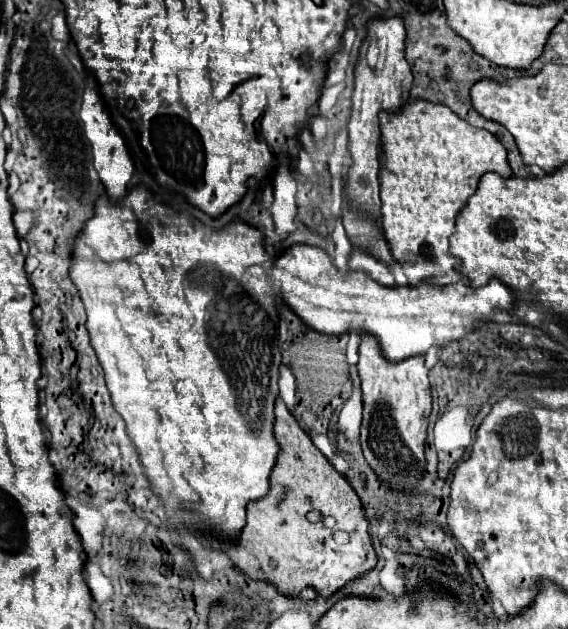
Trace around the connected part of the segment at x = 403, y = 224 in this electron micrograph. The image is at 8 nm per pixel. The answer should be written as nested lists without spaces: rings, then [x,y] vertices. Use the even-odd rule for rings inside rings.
[[[409,100],[403,108],[395,112],[381,112],[381,226],[393,258],[401,264],[405,276],[411,282],[423,278],[433,278],[435,284],[449,282],[469,282],[455,268],[459,260],[449,256],[449,236],[455,232],[455,216],[465,206],[469,196],[477,190],[479,178],[485,172],[497,172],[499,176],[511,176],[507,164],[507,152],[503,144],[487,130],[477,130],[457,114],[453,114],[443,104],[433,104],[427,100]]]

